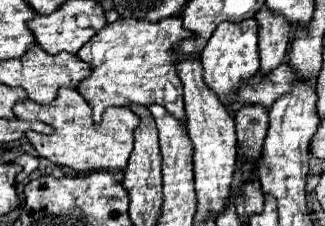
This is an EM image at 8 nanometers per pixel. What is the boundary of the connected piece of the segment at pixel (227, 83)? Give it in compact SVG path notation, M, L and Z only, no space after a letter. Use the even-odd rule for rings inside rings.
M245 19L241 23L229 23L229 21L221 23L213 31L207 47L203 49L201 63L205 67L205 75L203 75L205 83L217 93L217 97L221 99L221 103L227 105L235 97L241 81L251 79L259 71L257 21L255 19Z

